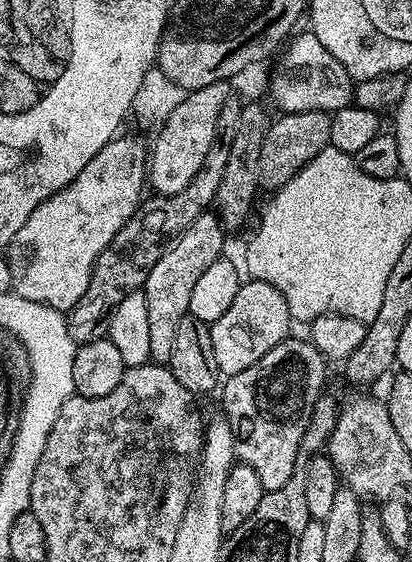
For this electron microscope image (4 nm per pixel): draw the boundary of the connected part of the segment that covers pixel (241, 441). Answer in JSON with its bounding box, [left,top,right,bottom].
[221,336,328,491]

